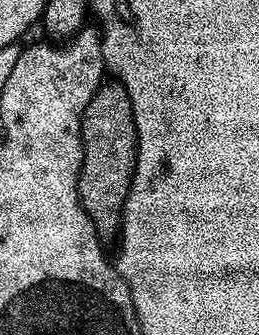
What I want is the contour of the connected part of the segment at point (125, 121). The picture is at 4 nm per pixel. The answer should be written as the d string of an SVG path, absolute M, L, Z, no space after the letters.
M117 80L101 83L80 116L80 138L84 154L76 187L80 204L101 241L108 242L108 239L115 239L119 233L120 217L137 162L136 127L124 84Z

